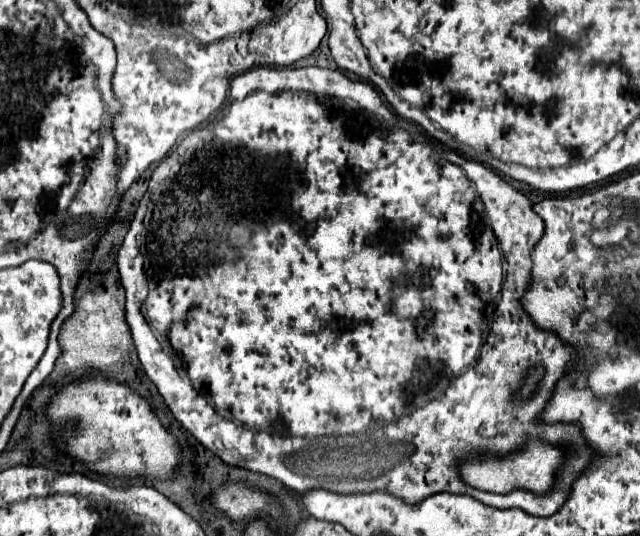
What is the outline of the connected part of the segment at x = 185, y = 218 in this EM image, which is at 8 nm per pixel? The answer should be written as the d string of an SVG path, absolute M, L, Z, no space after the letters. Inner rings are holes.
M316 66L281 67L271 68L271 70L253 68L249 72L237 74L231 80L229 98L237 100L237 102L233 102L227 108L225 116L211 128L211 132L206 132L210 127L200 129L197 135L188 136L179 145L186 150L190 147L203 148L199 150L197 156L193 156L195 158L193 162L191 160L179 162L179 170L161 182L159 190L151 196L149 220L145 215L150 196L149 194L144 195L131 221L131 228L117 254L121 282L127 292L127 324L131 326L139 360L141 360L147 376L157 384L159 394L163 396L163 400L169 406L169 410L173 412L173 416L183 424L183 428L187 428L205 448L209 448L213 454L217 454L225 464L241 466L245 470L271 476L271 478L279 480L281 484L285 484L287 488L297 490L297 492L305 492L309 488L333 488L337 492L373 492L377 488L385 488L387 492L401 496L407 504L417 504L423 498L437 494L437 492L453 492L453 494L475 496L483 504L495 506L495 508L521 508L533 516L555 514L555 510L559 510L563 506L563 502L567 500L571 482L581 472L577 464L587 466L593 460L593 452L585 444L583 434L577 426L573 426L573 424L547 426L539 420L541 410L545 408L547 400L551 398L555 382L569 370L571 362L575 360L575 350L571 346L561 344L561 340L555 334L535 328L535 324L527 316L520 303L521 294L525 292L529 278L531 278L529 252L541 240L543 228L545 228L543 220L531 210L529 200L521 192L517 192L513 186L509 186L493 170L481 166L479 162L465 160L465 156L457 154L455 150L447 150L447 154L445 154L447 160L445 160L439 152L433 150L433 146L421 132L411 134L399 126L381 124L381 120L377 120L377 116L381 116L387 122L397 122L397 118L385 106L385 102L379 100L379 92L367 82L349 80L339 70L325 70L325 68ZM469 180L475 182L485 208ZM497 240L499 240L503 256L503 278L501 278L501 252L497 248ZM499 290L501 290L501 300L494 313L487 342L483 344L483 326L489 324L489 302L493 298L497 298ZM537 364L543 366L543 374L545 374L541 378L541 386L537 388L537 392L533 396L521 398L518 391L523 388L523 384L529 376L529 370L537 368ZM415 438L423 438L423 448L421 448L423 464L401 464L401 468L393 468L393 472L389 472L389 468L385 468L385 472L377 472L377 476L317 476L317 470L327 470L327 468L391 466L391 462L395 462L395 454L397 454L397 458L403 456L409 460L409 456L413 456ZM527 440L543 440L547 444L553 444L553 446L559 446L561 450L565 450L565 462L555 472L555 484L553 484L551 492L547 492L547 494L535 494L531 490L511 490L509 494L477 490L463 482L461 474L457 472L457 464L431 464L431 460L429 460L429 454L433 456L433 460L441 460L441 456L457 456L457 460L461 460L461 462L475 454L507 456L509 452L519 450Z

